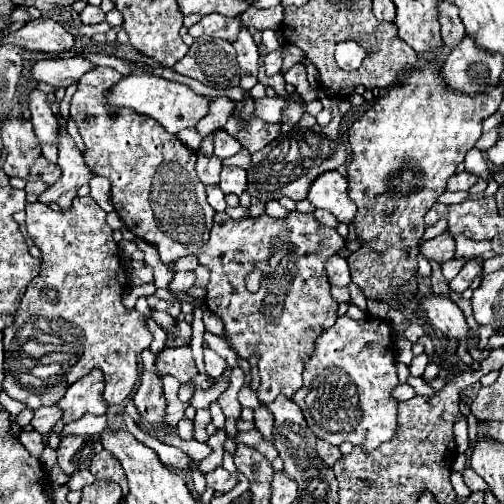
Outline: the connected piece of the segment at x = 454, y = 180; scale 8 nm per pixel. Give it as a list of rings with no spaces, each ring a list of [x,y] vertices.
[[[466,171],[456,173],[456,175],[450,177],[450,181],[448,181],[448,185],[446,185],[446,191],[450,191],[450,193],[454,193],[454,191],[468,191],[468,189],[476,183],[476,179],[478,179],[478,177],[470,175],[470,173],[466,173]]]

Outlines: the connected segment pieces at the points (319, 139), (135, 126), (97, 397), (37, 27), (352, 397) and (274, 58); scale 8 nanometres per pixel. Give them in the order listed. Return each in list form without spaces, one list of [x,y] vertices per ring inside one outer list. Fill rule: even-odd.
[[[338,121],[328,123],[326,127],[314,125],[310,129],[290,129],[288,133],[282,133],[272,143],[268,143],[264,149],[252,155],[252,165],[248,169],[248,193],[252,197],[252,203],[264,203],[268,199],[280,199],[290,197],[294,201],[300,201],[306,197],[308,187],[316,175],[338,169],[346,161],[346,143],[340,137]]]
[[[96,67],[94,71],[90,69],[88,73],[84,73],[78,83],[78,91],[74,93],[70,103],[70,117],[78,125],[78,131],[84,139],[84,159],[88,167],[110,181],[112,205],[124,221],[124,225],[136,237],[152,243],[160,253],[160,261],[172,269],[176,259],[198,253],[198,249],[208,241],[208,233],[212,229],[212,219],[216,211],[206,201],[206,189],[194,171],[196,153],[192,149],[188,149],[176,135],[164,131],[164,127],[160,127],[160,123],[156,123],[154,119],[104,103],[104,91],[108,91],[108,87],[120,77],[122,75],[112,67]]]
[[[90,371],[88,375],[72,383],[66,395],[56,403],[58,409],[62,411],[62,421],[72,423],[84,417],[86,413],[104,415],[108,405],[104,403],[102,391],[104,391],[104,377],[100,375],[100,371]]]
[[[40,17],[28,21],[18,31],[4,37],[4,43],[16,43],[22,45],[28,51],[48,51],[48,53],[60,53],[74,47],[74,35],[68,33],[62,23]]]
[[[346,315],[338,317],[338,321],[316,341],[316,351],[306,363],[302,377],[304,385],[294,393],[294,401],[302,409],[310,431],[318,439],[324,439],[334,447],[338,447],[344,441],[350,441],[352,445],[360,445],[366,453],[394,439],[398,429],[400,401],[392,397],[392,391],[398,385],[398,375],[396,357],[392,351],[392,329],[386,321],[376,317],[364,317],[360,321],[354,321]]]
[[[274,51],[274,53],[268,53],[266,59],[264,59],[264,71],[268,77],[276,75],[282,67],[282,51]]]

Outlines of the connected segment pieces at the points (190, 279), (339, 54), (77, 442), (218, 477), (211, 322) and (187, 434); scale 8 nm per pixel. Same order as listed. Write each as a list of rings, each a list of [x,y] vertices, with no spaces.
[[[178,271],[174,273],[174,279],[170,281],[168,285],[168,291],[170,293],[180,293],[180,291],[186,291],[194,285],[194,273],[192,271]]]
[[[344,41],[336,45],[336,63],[346,69],[346,71],[354,71],[356,67],[360,67],[362,59],[366,57],[366,51],[360,47],[355,41]]]
[[[88,435],[64,437],[58,447],[58,465],[62,467],[66,475],[72,475],[80,469],[88,469],[92,457],[98,451],[102,451],[102,443],[96,435],[94,437],[88,437]]]
[[[216,467],[212,471],[208,471],[206,475],[206,485],[218,493],[228,493],[234,485],[236,485],[236,477],[232,477],[224,467]]]
[[[206,310],[203,315],[203,323],[205,325],[206,331],[211,332],[212,334],[226,338],[226,330],[224,329],[224,324],[220,317],[212,315],[210,310]]]
[[[186,417],[180,420],[177,424],[177,434],[182,439],[194,439],[194,421],[186,419]]]

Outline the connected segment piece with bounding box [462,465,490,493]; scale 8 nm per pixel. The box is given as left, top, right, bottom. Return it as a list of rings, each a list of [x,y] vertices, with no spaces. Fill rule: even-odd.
[[[470,465],[464,467],[462,475],[464,475],[464,483],[468,485],[468,489],[470,489],[472,493],[474,493],[474,491],[488,491],[488,489],[490,489],[488,483],[484,483],[484,479],[482,479],[476,471],[472,471]]]

